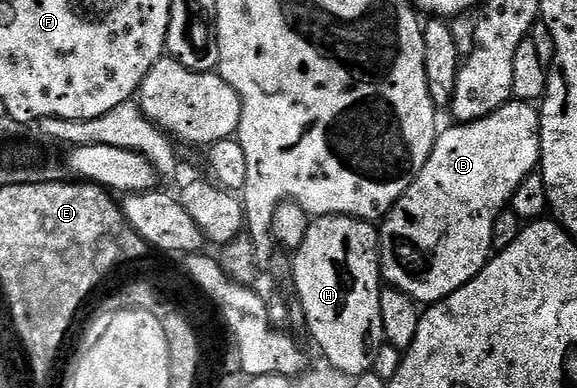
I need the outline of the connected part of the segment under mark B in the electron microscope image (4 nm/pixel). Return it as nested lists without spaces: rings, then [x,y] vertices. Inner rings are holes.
[[[513,98],[498,110],[494,110],[494,114],[486,114],[486,118],[475,120],[469,124],[453,123],[451,127],[446,129],[445,132],[443,129],[437,135],[434,150],[430,150],[430,158],[426,158],[426,166],[422,166],[422,170],[418,170],[414,182],[410,182],[410,186],[402,194],[402,198],[396,200],[396,205],[389,210],[387,216],[383,217],[378,228],[380,234],[380,274],[383,283],[389,288],[398,289],[399,292],[406,294],[421,306],[437,304],[450,294],[454,294],[454,290],[466,286],[466,282],[474,279],[488,265],[488,261],[494,252],[492,235],[494,234],[494,222],[498,218],[498,214],[511,205],[514,190],[518,190],[518,186],[522,186],[522,182],[529,174],[537,171],[540,163],[540,114],[531,103]]]

